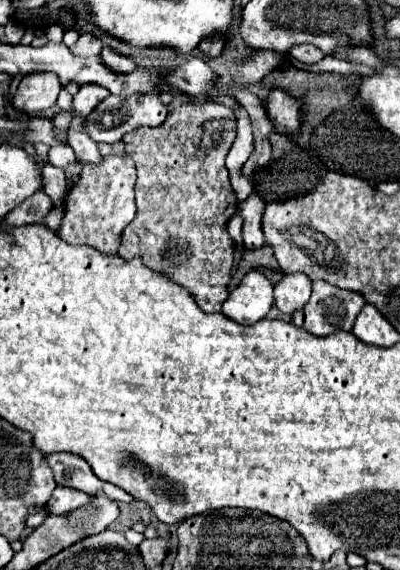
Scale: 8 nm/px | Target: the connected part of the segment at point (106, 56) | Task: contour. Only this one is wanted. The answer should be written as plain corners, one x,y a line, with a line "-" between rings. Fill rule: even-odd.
105,46
101,50
101,60
103,60
105,66
109,66
115,72
131,72
135,68
135,58
125,56
125,54
119,54
119,52
115,52
109,46

